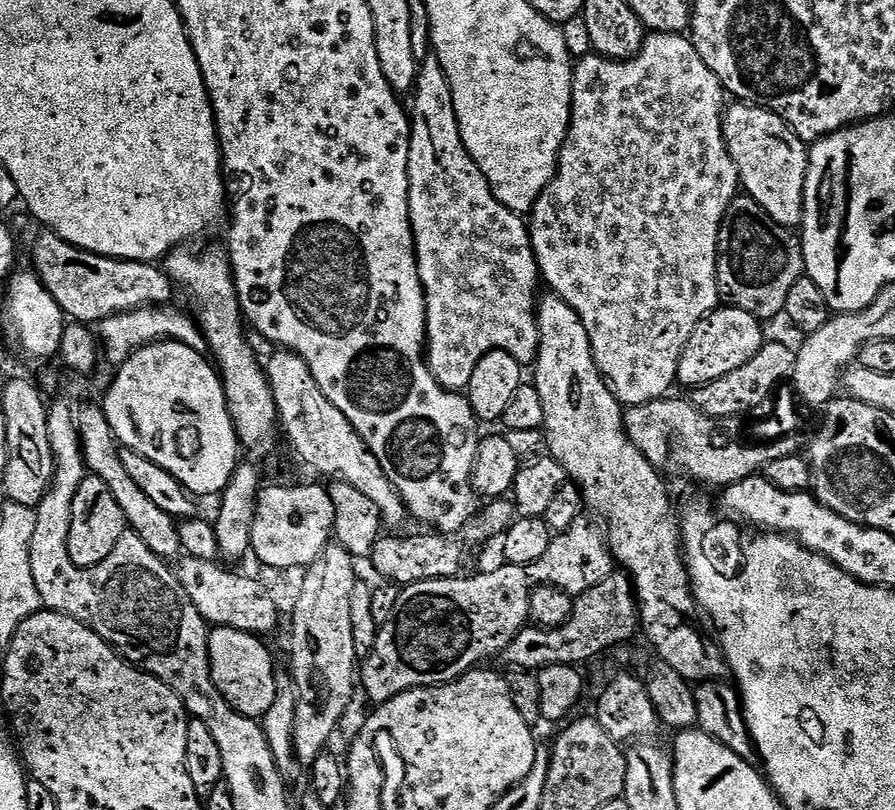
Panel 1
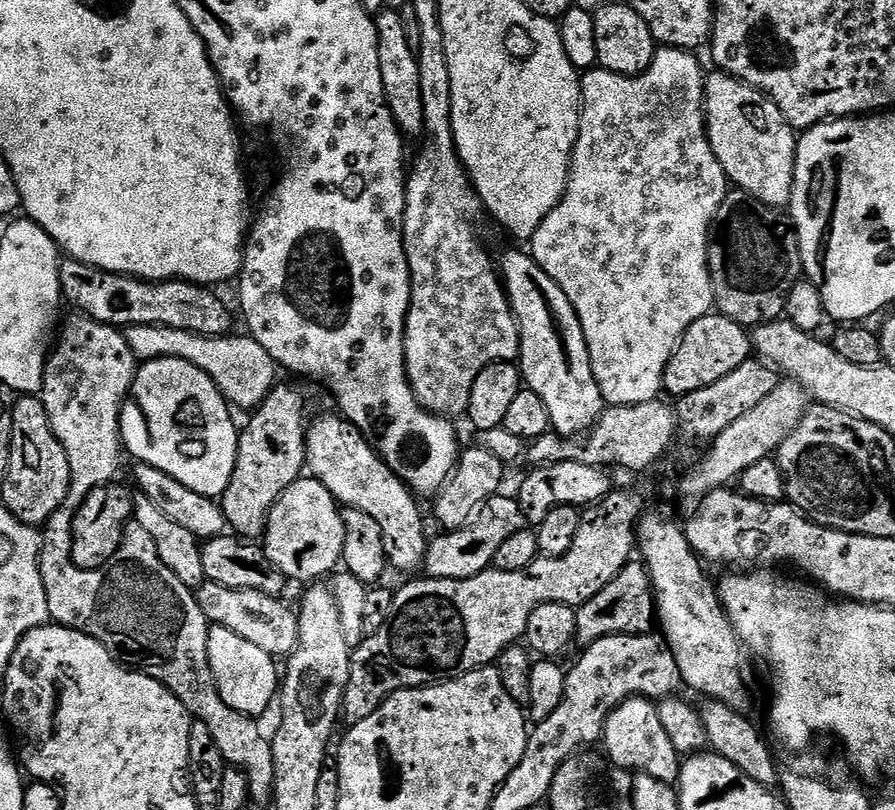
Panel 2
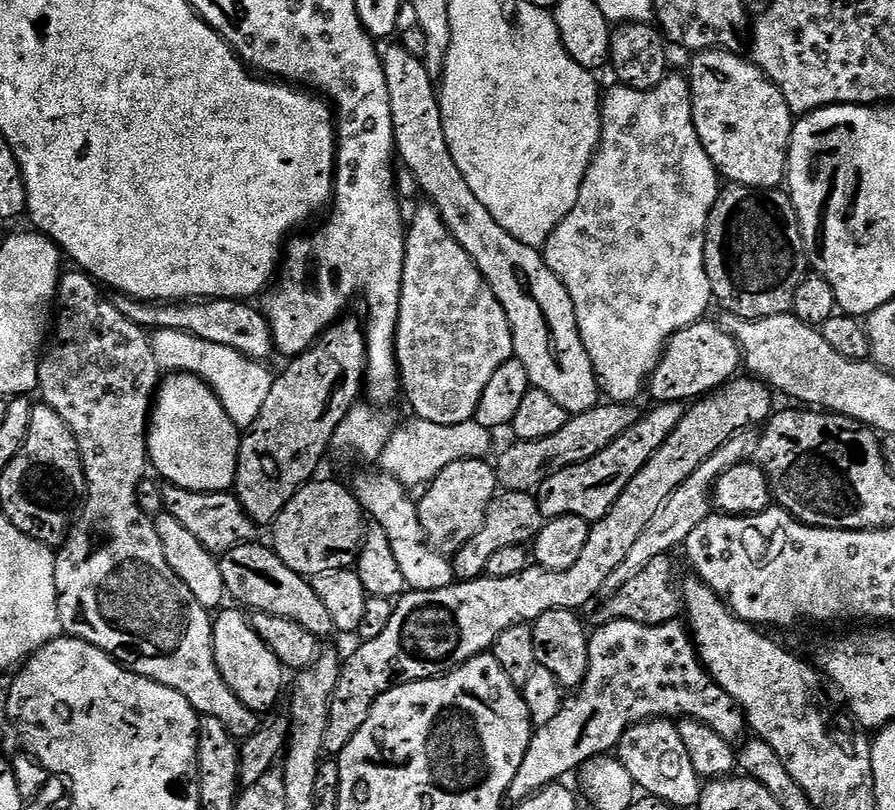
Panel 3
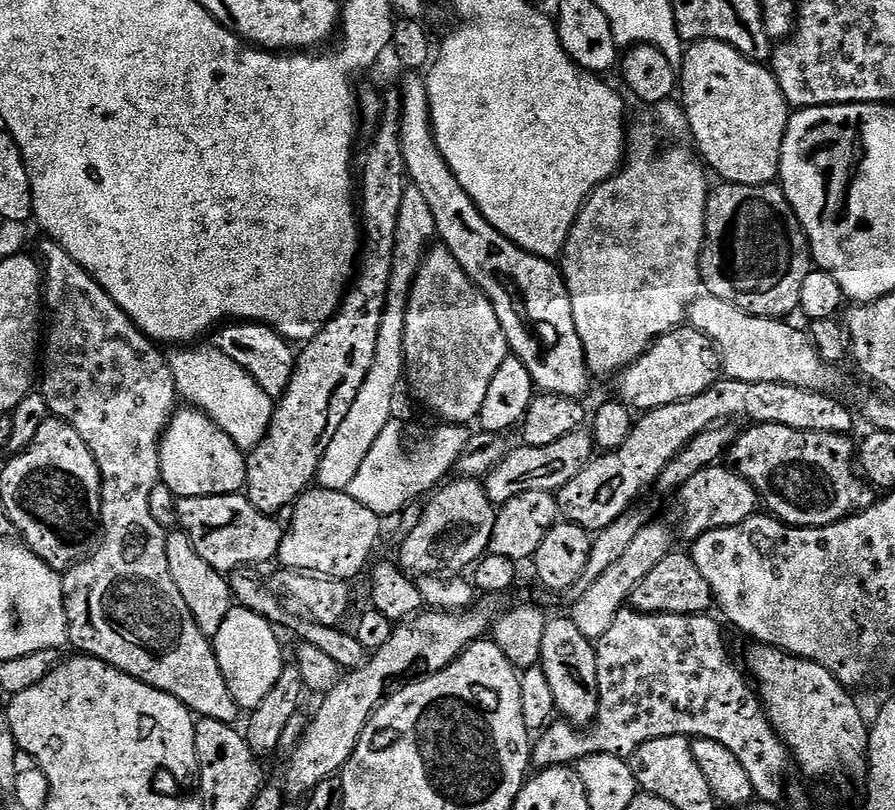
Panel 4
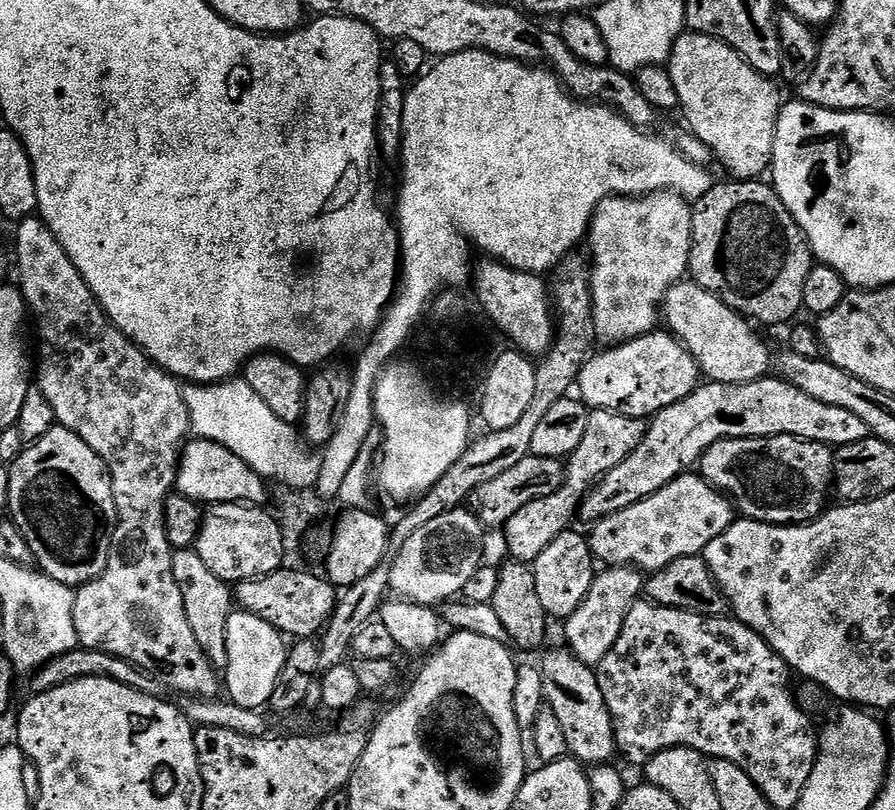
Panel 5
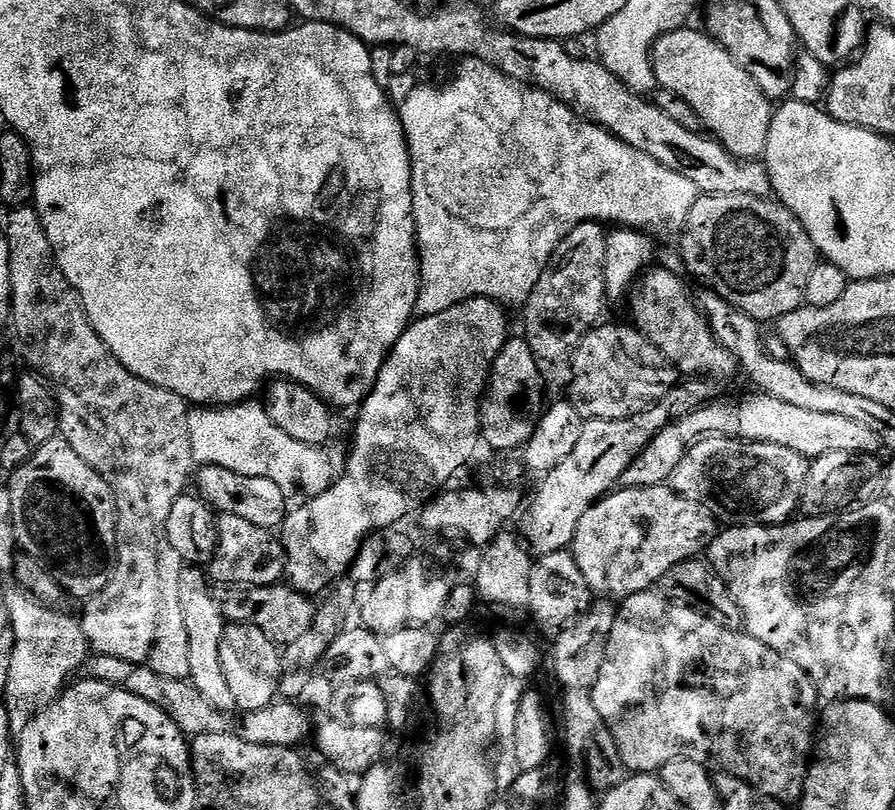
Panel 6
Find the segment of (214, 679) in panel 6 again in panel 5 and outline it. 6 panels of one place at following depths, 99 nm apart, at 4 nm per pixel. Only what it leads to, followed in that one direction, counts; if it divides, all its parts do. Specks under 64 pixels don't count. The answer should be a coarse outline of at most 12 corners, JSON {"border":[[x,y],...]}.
{"border":[[191,547],[173,551],[174,582],[202,651],[228,665],[229,581]]}

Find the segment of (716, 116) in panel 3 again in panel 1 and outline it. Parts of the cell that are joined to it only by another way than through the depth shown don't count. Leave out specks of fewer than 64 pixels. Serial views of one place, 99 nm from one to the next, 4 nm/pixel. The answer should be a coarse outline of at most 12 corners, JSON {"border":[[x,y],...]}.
{"border":[[732,102],[724,141],[743,191],[804,222],[809,149],[778,114]]}

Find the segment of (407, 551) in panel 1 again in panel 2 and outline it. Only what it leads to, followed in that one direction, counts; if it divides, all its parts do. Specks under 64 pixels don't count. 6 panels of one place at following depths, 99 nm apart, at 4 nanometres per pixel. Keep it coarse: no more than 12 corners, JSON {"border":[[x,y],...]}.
{"border":[[497,494],[463,528],[427,545],[423,571],[465,580],[492,567],[525,529],[515,497]]}

